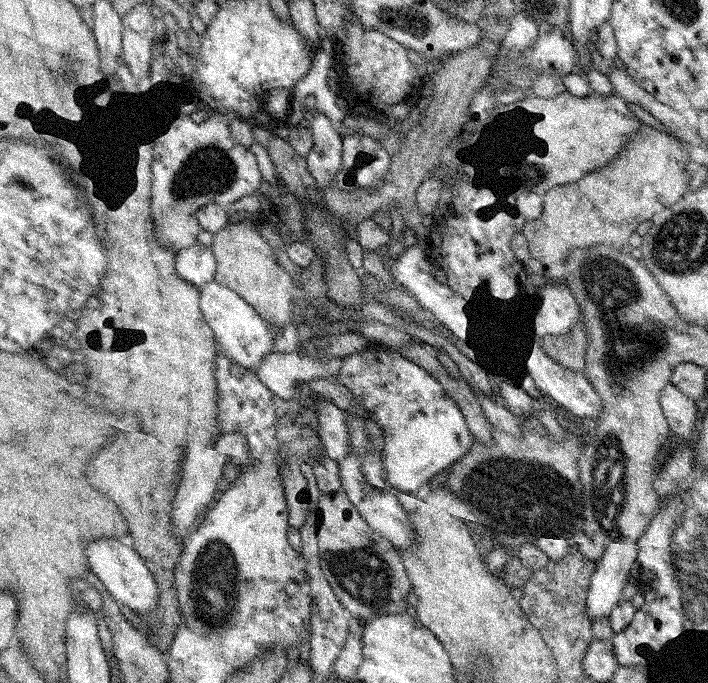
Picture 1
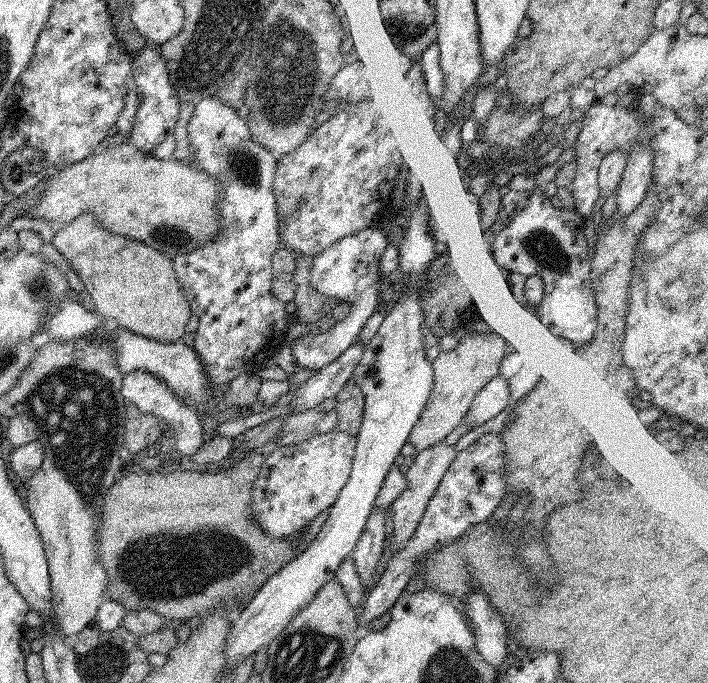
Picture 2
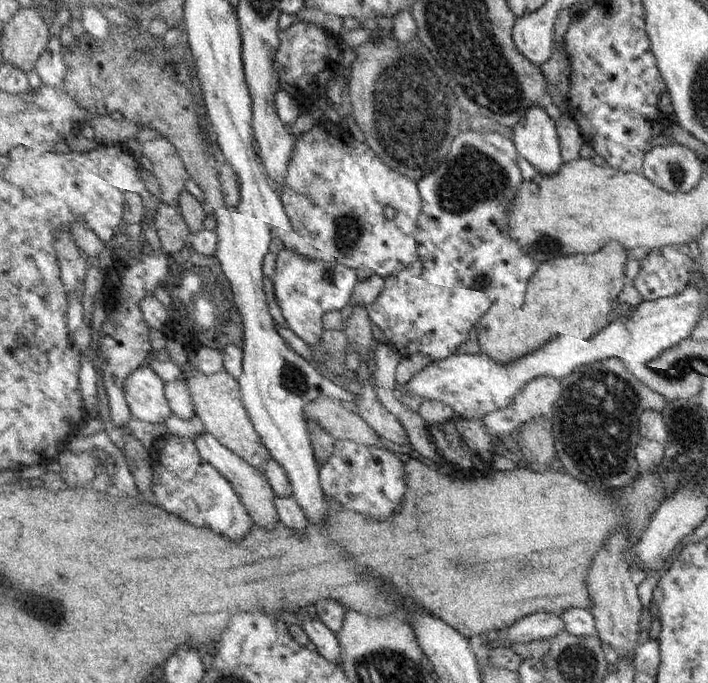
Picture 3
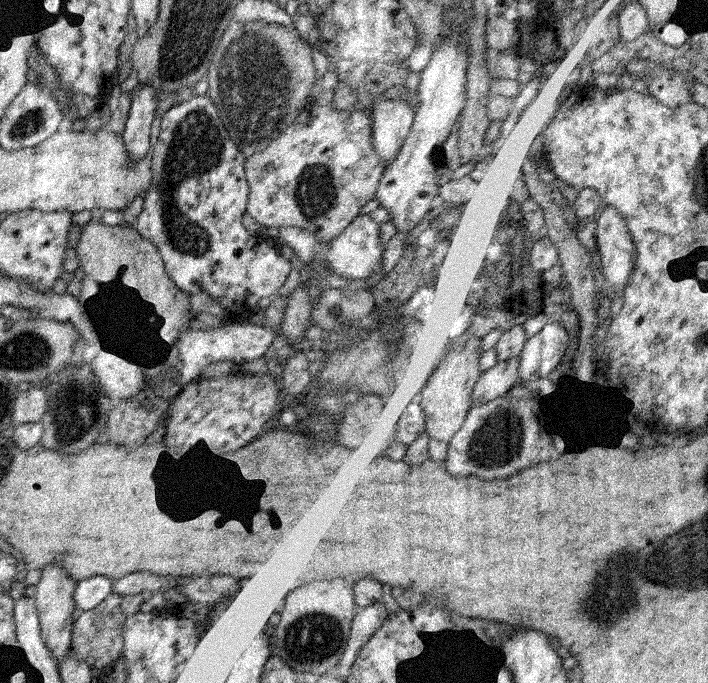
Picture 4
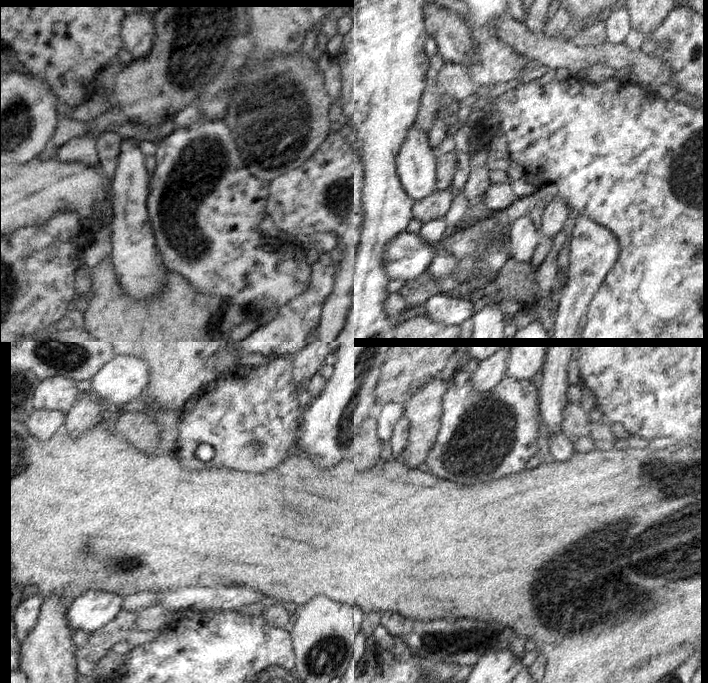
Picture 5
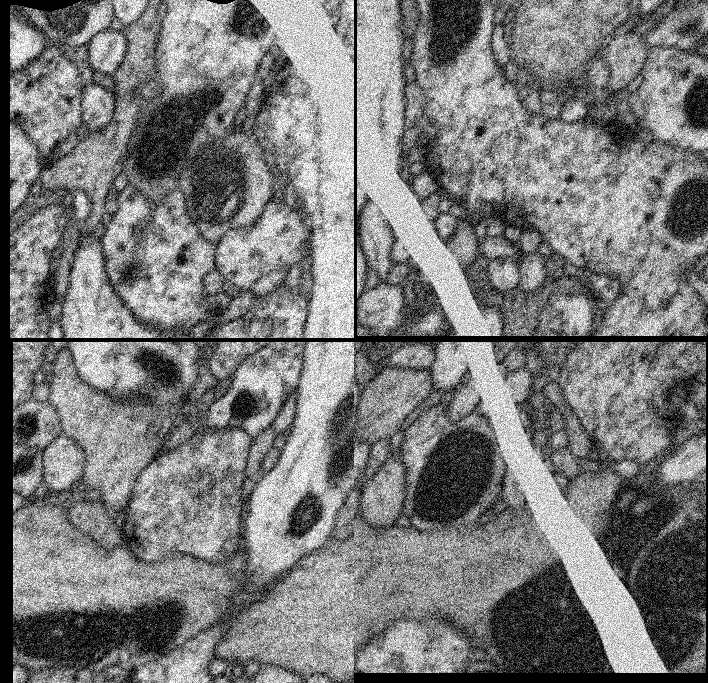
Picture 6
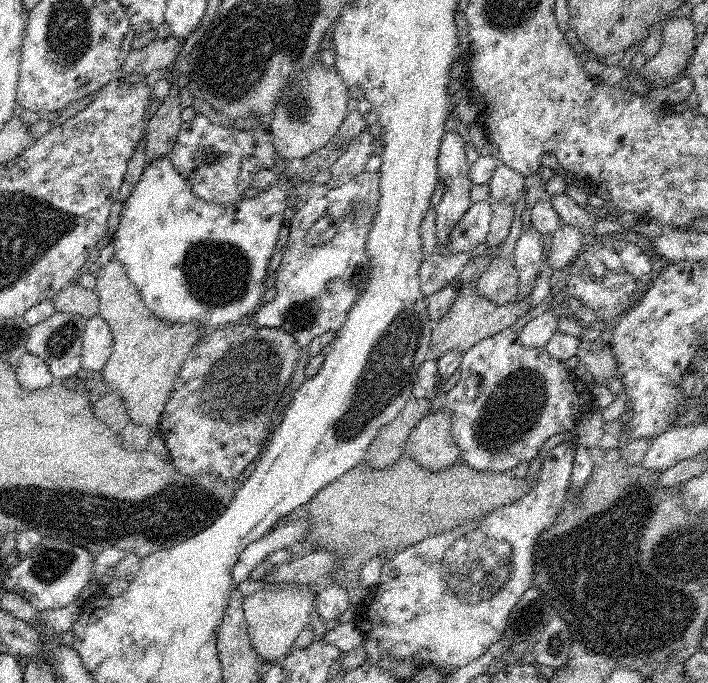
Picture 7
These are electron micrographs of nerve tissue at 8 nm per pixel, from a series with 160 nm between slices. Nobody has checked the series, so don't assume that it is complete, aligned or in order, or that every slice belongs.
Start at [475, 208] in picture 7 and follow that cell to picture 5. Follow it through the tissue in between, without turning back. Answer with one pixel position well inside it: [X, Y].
[407, 258]

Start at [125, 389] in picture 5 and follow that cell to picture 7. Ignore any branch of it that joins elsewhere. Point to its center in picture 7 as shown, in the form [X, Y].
[99, 346]

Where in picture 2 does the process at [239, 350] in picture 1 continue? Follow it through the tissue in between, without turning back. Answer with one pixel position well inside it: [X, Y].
[495, 397]

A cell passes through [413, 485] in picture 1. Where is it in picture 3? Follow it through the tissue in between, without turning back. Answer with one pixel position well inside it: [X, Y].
[362, 478]

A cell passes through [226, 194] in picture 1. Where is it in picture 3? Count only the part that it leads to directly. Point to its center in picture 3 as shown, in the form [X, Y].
[123, 341]

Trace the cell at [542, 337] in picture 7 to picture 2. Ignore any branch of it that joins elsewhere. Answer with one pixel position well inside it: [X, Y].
[422, 480]

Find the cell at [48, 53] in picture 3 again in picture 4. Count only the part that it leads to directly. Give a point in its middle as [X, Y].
[633, 24]

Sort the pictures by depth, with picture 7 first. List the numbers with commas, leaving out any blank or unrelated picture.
7, 6, 5, 4, 3, 2, 1

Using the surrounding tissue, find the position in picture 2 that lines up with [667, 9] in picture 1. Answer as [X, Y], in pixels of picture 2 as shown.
[74, 66]

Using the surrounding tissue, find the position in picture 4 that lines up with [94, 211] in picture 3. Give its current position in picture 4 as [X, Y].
[589, 162]

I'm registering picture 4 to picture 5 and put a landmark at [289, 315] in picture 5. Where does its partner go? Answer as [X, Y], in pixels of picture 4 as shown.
[265, 307]

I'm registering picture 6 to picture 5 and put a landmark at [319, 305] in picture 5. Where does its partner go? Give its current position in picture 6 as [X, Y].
[283, 370]

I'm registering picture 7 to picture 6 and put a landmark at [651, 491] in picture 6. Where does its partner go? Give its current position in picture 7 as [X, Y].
[676, 460]

